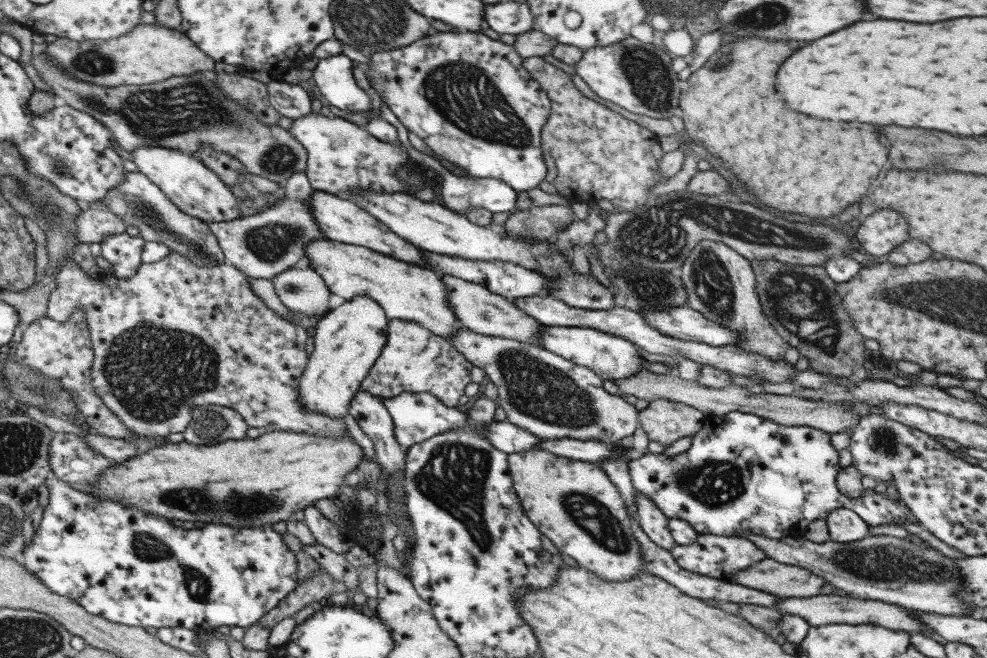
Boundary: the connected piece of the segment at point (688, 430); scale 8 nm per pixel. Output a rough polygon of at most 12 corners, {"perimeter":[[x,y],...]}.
{"perimeter":[[659,398],[639,410],[649,440],[670,446],[702,428],[696,408]]}

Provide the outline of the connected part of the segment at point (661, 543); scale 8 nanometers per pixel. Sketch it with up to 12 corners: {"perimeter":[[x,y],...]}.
{"perimeter":[[635,490],[638,524],[649,540],[671,551],[669,519]]}

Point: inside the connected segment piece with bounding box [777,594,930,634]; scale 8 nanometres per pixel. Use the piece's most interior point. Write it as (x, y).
(820, 610)

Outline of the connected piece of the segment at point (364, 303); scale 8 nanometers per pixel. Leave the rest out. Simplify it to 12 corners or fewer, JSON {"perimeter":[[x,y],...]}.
{"perimeter":[[355,296],[318,319],[299,380],[310,412],[343,418],[389,318]]}

